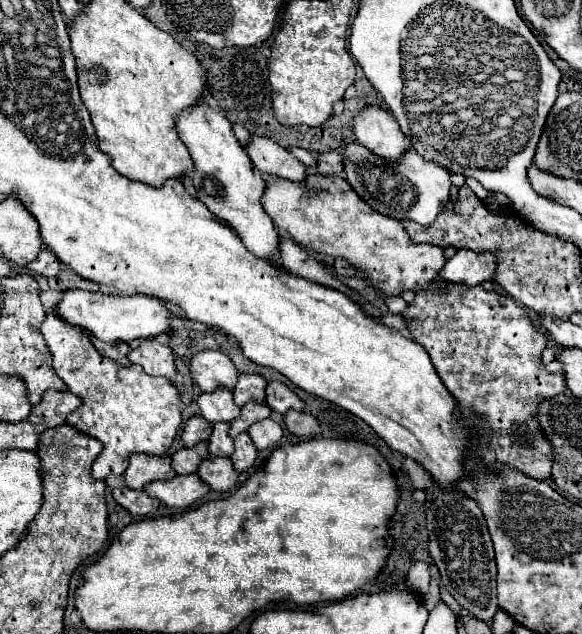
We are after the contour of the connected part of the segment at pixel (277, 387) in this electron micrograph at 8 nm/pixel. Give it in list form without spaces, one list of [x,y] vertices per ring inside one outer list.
[[[270,382],[266,388],[266,404],[272,412],[286,414],[290,408],[304,412],[304,402],[282,382]]]

